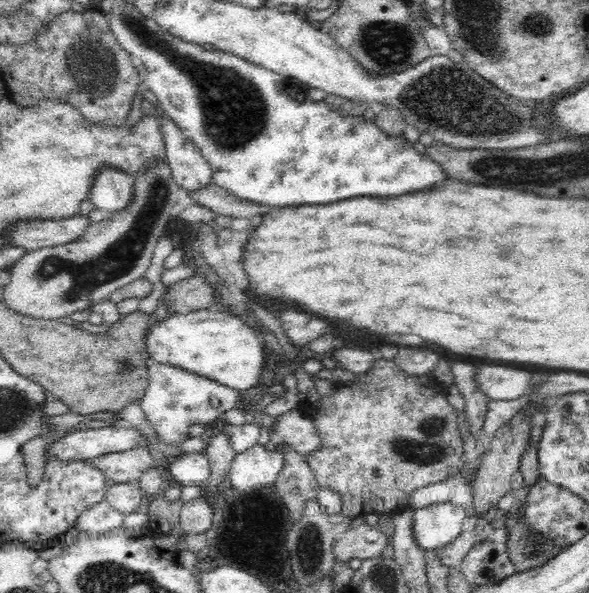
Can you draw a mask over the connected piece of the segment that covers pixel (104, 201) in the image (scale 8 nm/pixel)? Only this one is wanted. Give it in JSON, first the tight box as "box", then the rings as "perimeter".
{"box":[88,167,134,213],"perimeter":[[[105,167],[92,183],[88,198],[97,209],[115,213],[132,200],[134,177],[131,174]]]}

